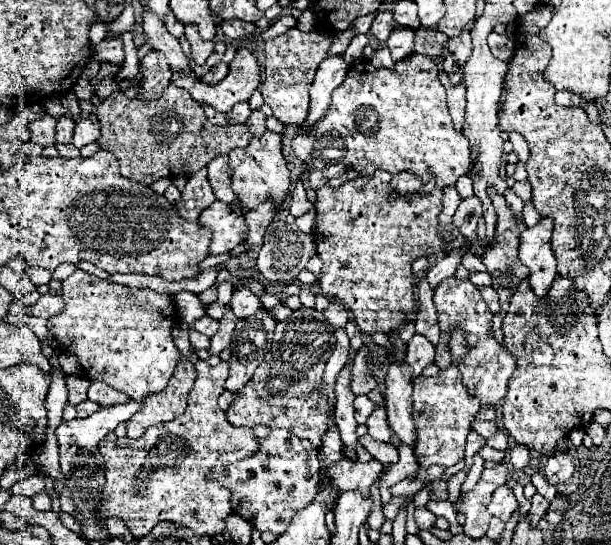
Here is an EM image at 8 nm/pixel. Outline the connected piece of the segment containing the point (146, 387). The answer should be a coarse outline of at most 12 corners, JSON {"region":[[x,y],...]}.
{"region":[[83,269],[49,335],[85,377],[143,399],[181,353],[173,295]]}

